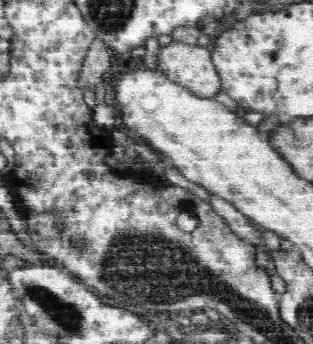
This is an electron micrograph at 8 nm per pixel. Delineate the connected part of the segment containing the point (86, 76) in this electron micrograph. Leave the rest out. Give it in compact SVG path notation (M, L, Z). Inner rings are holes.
M95 38L86 53L82 70L78 76L78 88L82 94L87 88L93 88L102 80L102 75L110 68L110 50L102 40Z

